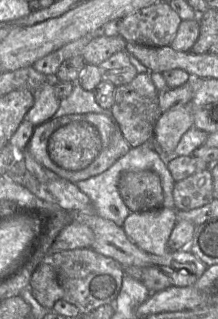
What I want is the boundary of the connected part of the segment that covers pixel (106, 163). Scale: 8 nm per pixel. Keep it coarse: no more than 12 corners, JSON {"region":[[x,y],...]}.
{"region":[[118,125],[108,146],[81,171],[56,171],[76,184],[103,173],[130,148]]}

